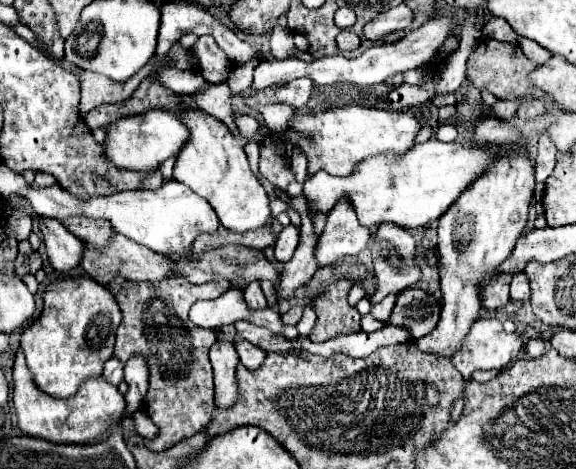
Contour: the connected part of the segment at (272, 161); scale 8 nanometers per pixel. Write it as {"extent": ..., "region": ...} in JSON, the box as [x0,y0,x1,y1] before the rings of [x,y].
{"extent":[260,136,296,190],"region":[[[266,136],[260,142],[260,174],[278,186],[280,190],[286,190],[286,186],[296,180],[294,170],[286,166],[286,158],[282,156],[282,144],[278,144],[272,136]]]}

